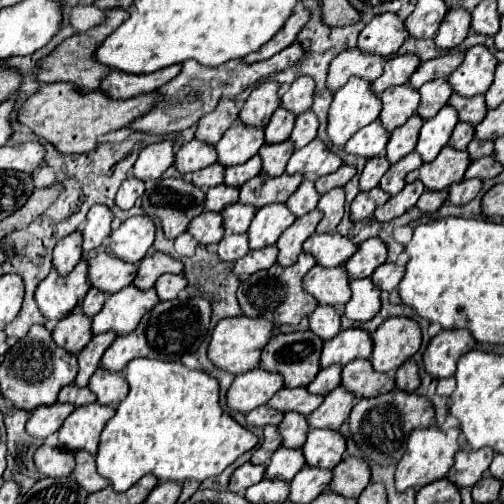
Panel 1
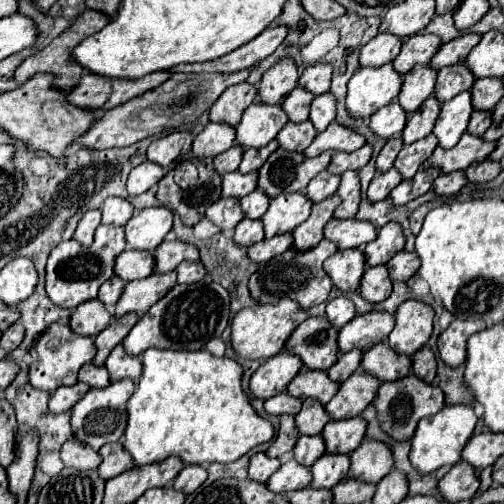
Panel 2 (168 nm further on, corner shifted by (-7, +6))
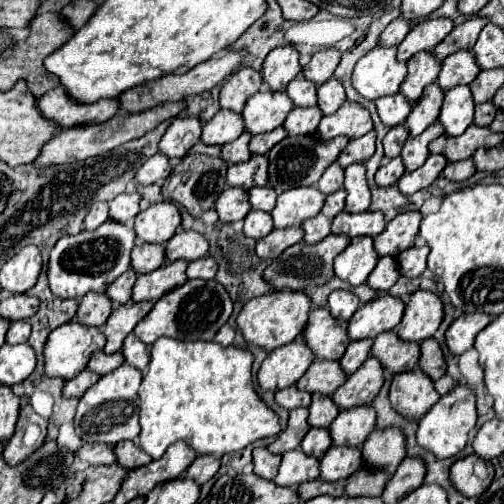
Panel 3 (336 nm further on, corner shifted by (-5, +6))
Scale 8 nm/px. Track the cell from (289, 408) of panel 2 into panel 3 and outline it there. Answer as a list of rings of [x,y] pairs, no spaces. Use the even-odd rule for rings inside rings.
[[[289,386],[289,388],[283,388],[283,390],[277,390],[275,392],[275,402],[281,408],[287,408],[287,410],[307,408],[309,406],[309,400],[311,400],[311,394],[309,392],[303,392],[303,390],[297,390],[295,386]]]

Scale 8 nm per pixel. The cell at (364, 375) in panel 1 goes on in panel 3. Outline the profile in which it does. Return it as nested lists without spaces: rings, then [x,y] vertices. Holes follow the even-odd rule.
[[[385,332],[373,340],[371,356],[375,356],[389,374],[399,374],[417,368],[419,344],[403,344],[395,332]]]

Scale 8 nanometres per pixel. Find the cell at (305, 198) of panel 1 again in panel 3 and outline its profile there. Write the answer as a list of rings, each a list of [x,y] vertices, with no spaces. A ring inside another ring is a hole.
[[[335,162],[323,172],[323,176],[317,182],[317,188],[327,196],[331,192],[337,192],[341,186],[343,186],[343,168]]]

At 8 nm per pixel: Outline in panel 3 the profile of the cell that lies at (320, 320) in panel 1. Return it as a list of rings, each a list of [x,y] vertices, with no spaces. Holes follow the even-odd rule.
[[[335,290],[329,294],[329,310],[331,310],[331,316],[337,320],[343,320],[343,322],[351,320],[357,308],[359,308],[359,298],[349,290]]]

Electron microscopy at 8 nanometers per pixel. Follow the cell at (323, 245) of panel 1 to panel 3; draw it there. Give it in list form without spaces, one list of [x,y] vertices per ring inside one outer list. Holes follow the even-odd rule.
[[[339,212],[331,224],[333,234],[345,234],[349,238],[357,236],[379,236],[385,230],[387,222],[381,212],[361,212],[361,214],[347,214]]]

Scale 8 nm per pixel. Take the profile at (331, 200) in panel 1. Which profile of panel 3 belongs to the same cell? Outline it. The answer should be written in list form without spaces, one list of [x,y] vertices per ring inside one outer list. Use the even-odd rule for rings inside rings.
[[[353,164],[345,168],[345,186],[343,188],[347,190],[345,212],[365,212],[369,208],[371,192],[367,188],[363,164]]]

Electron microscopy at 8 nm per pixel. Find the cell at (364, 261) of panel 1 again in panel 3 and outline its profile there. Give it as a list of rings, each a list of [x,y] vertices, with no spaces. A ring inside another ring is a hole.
[[[405,212],[395,216],[387,228],[373,238],[373,246],[377,256],[391,256],[395,258],[397,254],[401,254],[403,250],[407,250],[409,246],[413,246],[415,236],[419,232],[419,222],[421,222],[421,212]]]

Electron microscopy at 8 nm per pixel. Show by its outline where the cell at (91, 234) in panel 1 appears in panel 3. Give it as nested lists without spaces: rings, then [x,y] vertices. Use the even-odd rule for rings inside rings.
[[[123,192],[121,196],[109,202],[109,218],[113,218],[115,222],[127,222],[135,218],[139,212],[139,200],[141,200],[139,192],[133,192],[133,194]]]

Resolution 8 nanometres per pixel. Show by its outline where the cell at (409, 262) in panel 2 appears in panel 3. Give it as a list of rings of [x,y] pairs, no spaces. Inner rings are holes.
[[[425,246],[407,248],[405,252],[401,252],[397,256],[399,272],[405,278],[421,278],[427,268],[427,254],[429,254],[429,248],[425,248]]]

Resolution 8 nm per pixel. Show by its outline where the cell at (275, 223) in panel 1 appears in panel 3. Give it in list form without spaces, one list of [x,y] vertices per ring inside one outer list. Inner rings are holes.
[[[315,186],[293,188],[289,192],[279,194],[277,204],[271,212],[273,228],[281,230],[289,226],[299,226],[303,220],[317,216],[323,202],[325,202],[325,196]]]

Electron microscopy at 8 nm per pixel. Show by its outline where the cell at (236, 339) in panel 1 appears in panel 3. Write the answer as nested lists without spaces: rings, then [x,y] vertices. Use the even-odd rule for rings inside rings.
[[[279,290],[279,292],[269,292],[265,296],[257,296],[249,300],[243,310],[237,316],[237,328],[243,334],[243,340],[251,346],[257,346],[265,352],[273,352],[279,346],[285,346],[293,342],[305,328],[307,316],[309,316],[311,300],[307,294],[299,292],[289,292],[289,290]]]

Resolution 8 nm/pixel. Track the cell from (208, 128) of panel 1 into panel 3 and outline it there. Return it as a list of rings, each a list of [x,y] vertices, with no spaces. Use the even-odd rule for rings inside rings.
[[[239,68],[223,84],[221,94],[219,94],[219,106],[231,112],[241,112],[247,98],[253,96],[261,86],[263,86],[263,78],[259,72],[251,68]]]

